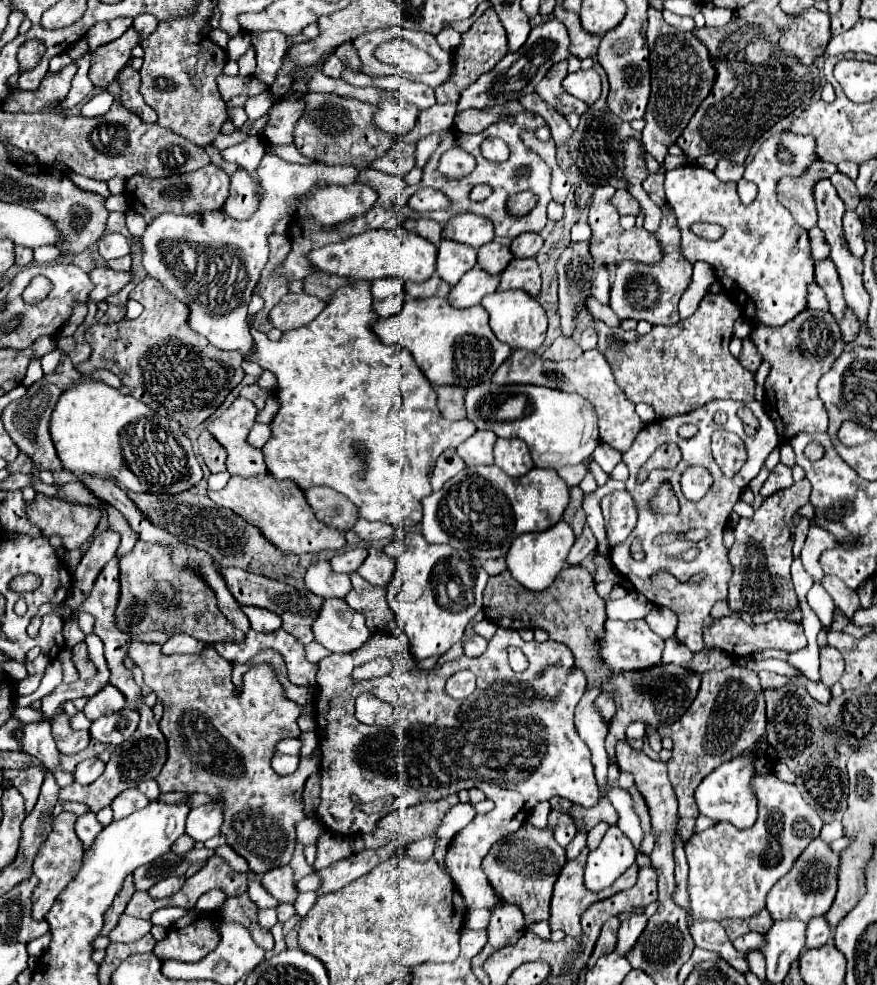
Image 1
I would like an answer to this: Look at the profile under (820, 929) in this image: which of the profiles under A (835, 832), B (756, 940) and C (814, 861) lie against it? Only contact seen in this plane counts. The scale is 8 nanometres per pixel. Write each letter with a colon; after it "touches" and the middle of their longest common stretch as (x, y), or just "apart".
A: apart
B: apart
C: touches (814, 916)

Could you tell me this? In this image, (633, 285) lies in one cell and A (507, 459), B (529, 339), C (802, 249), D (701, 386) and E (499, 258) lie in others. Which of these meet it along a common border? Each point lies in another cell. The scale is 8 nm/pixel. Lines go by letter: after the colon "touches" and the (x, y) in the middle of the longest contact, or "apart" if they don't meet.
A: apart
B: apart
C: touches (680, 234)
D: touches (666, 324)
E: apart

